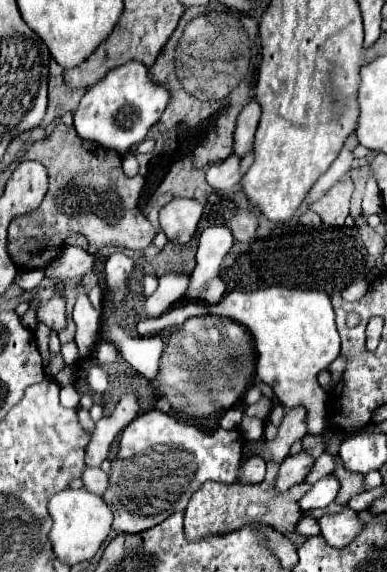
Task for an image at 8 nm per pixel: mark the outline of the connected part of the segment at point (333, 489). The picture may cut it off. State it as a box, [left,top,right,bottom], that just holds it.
[299,474,341,510]

